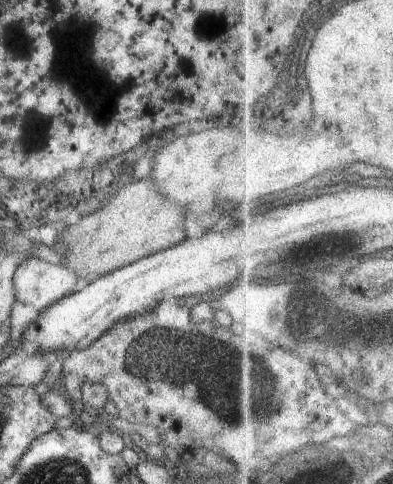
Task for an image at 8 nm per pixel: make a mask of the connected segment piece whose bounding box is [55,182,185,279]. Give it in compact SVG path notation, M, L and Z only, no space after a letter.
M140 182L140 188L142 190L138 192L138 198L134 198L136 190L128 186L121 190L122 198L116 196L100 212L84 216L82 222L70 220L61 224L60 228L64 230L60 230L55 238L58 249L64 246L60 265L76 272L80 279L92 274L100 278L182 242L185 239L182 208L164 200L150 182Z

